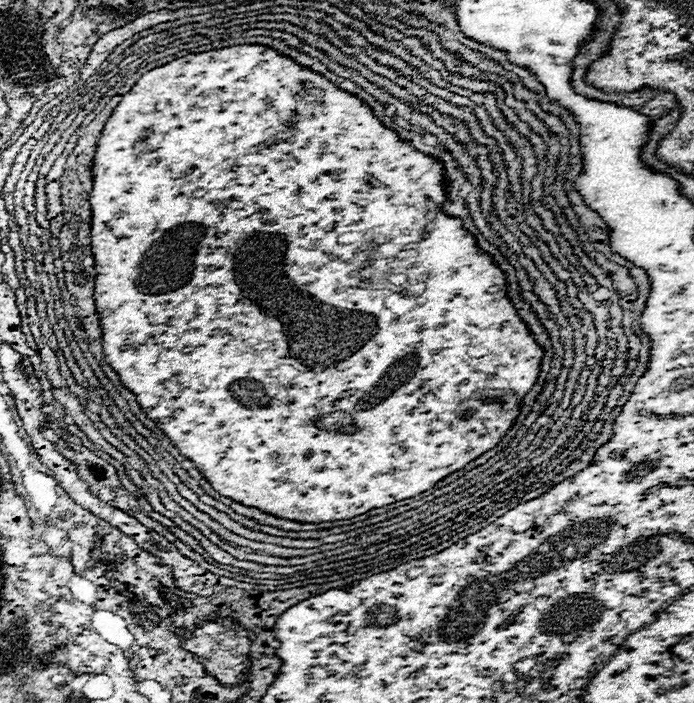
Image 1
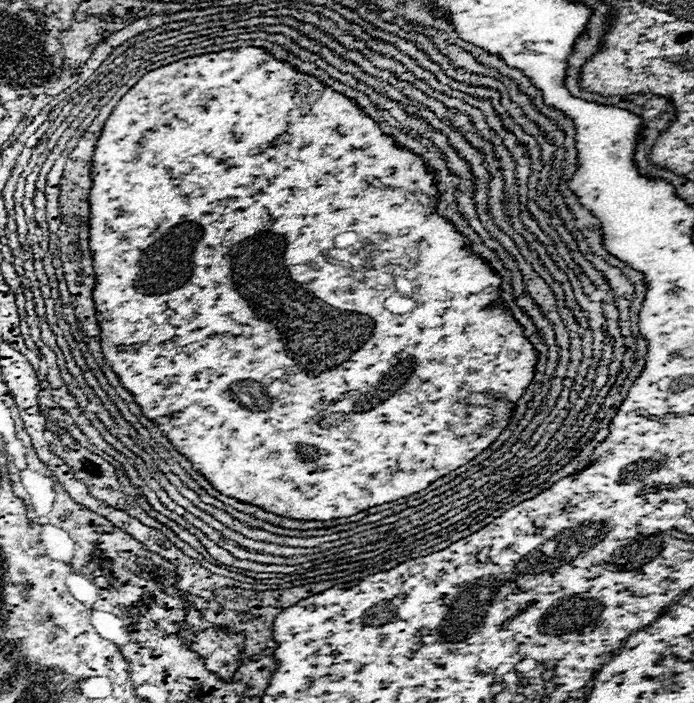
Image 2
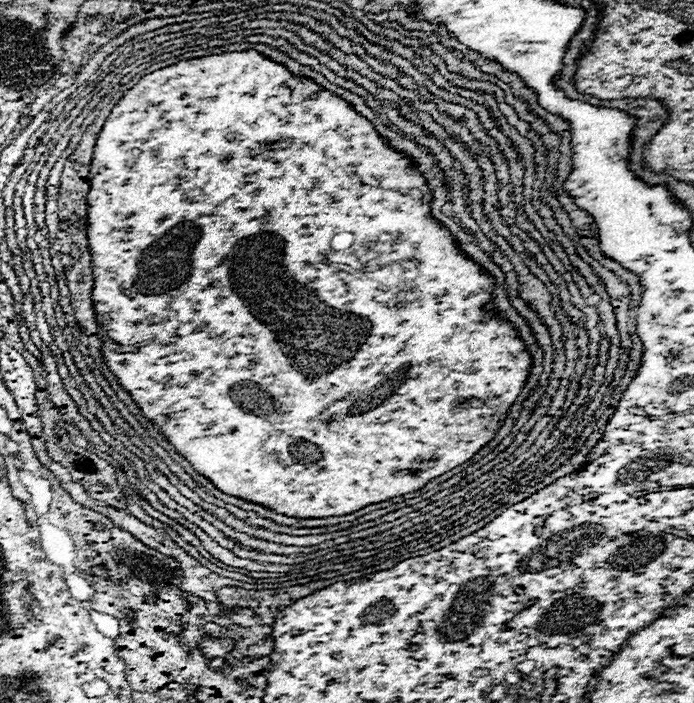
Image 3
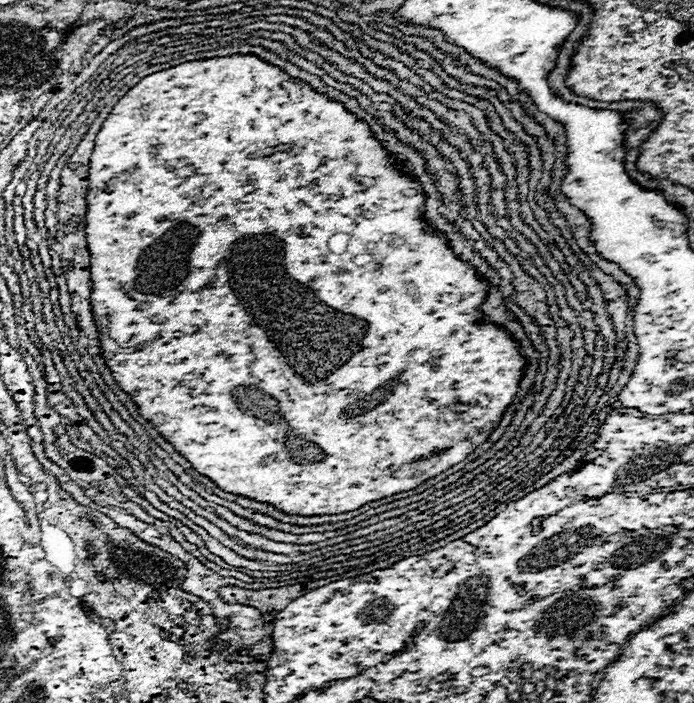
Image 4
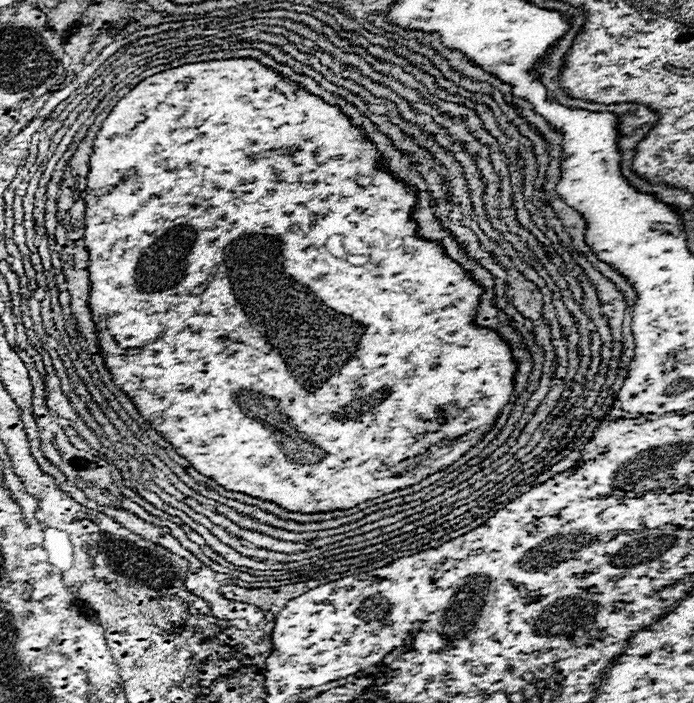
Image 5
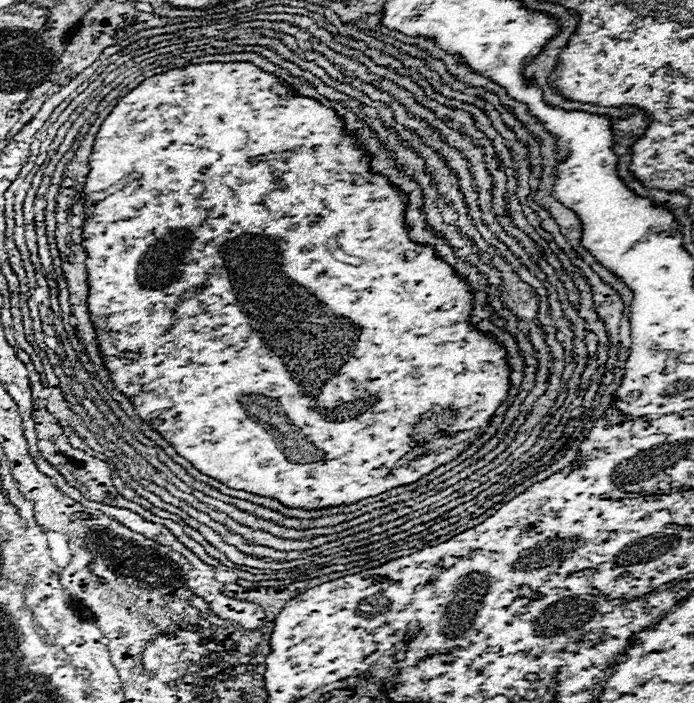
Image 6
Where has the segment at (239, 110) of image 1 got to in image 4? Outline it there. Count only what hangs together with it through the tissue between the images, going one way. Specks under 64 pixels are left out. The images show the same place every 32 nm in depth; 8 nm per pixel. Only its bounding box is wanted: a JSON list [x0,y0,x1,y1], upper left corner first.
[86,54,524,516]

